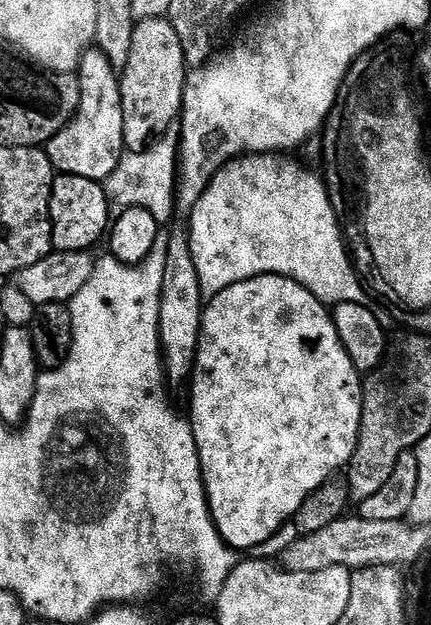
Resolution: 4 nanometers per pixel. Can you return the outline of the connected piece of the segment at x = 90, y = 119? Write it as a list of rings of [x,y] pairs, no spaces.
[[[88,49],[79,62],[77,85],[79,88],[79,108],[74,119],[67,123],[65,133],[54,147],[53,166],[63,174],[83,178],[78,189],[83,192],[92,189],[91,182],[106,183],[118,162],[115,154],[124,154],[119,148],[119,114],[123,111],[123,98],[119,95],[120,75],[102,51]]]

